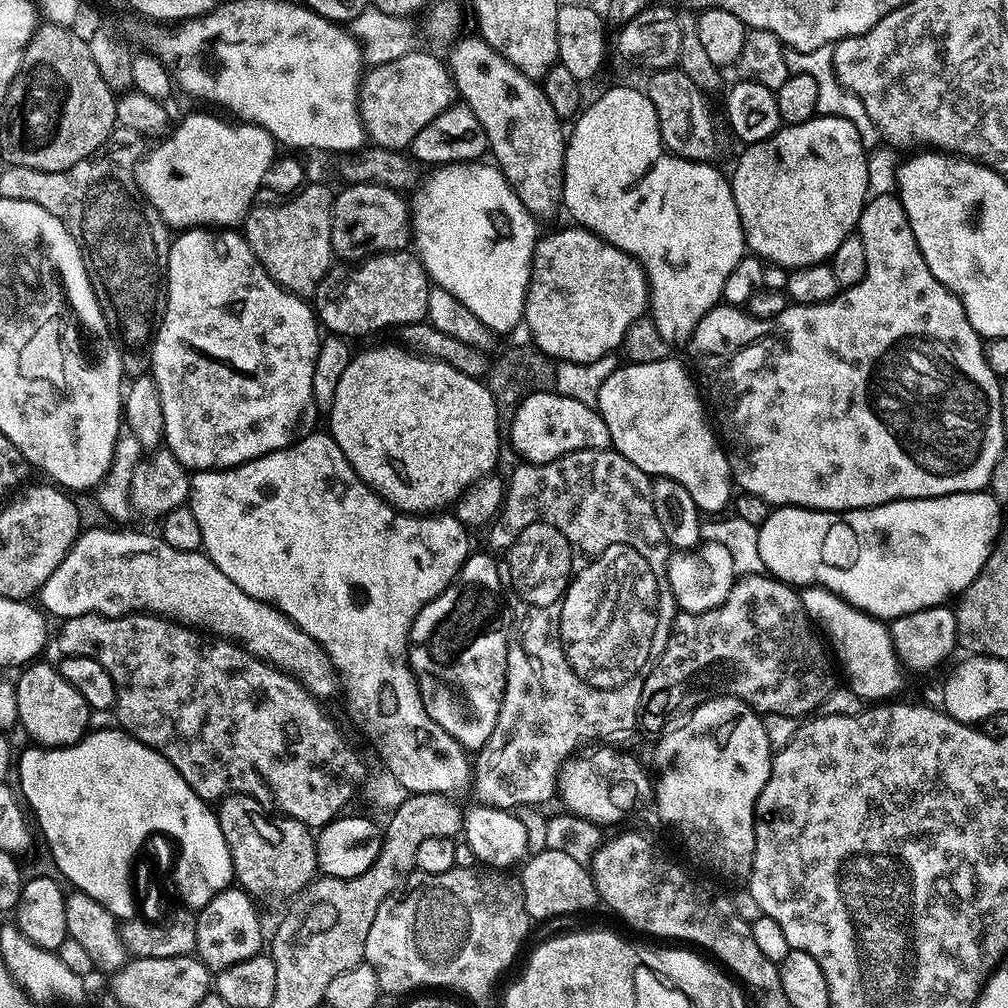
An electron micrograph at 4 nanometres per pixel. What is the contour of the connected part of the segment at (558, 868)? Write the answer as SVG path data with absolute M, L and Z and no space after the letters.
M550 850L529 855L523 861L524 873L518 879L518 887L524 895L524 905L533 921L548 920L551 916L568 916L571 912L584 912L598 904L596 887L591 871L585 865L574 862L562 854L562 850Z

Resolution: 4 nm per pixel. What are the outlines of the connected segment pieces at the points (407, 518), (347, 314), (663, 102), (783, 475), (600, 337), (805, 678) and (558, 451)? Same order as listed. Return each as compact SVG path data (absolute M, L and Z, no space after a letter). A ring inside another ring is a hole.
M313 434L305 440L300 440L293 444L291 448L283 448L277 452L271 452L265 456L260 456L256 460L251 460L245 464L240 464L236 468L221 468L219 470L209 470L206 472L193 471L190 476L188 486L187 503L190 505L194 518L198 521L198 527L202 529L203 551L250 598L258 598L267 604L273 604L277 610L284 612L298 625L303 632L310 634L326 650L330 662L334 662L336 675L340 677L343 691L346 690L349 700L348 708L352 711L352 716L356 719L356 724L368 735L368 740L373 744L373 748L378 753L379 759L383 761L388 756L424 756L424 760L434 760L435 764L440 764L443 760L455 762L466 756L466 750L442 726L438 726L426 714L426 706L420 697L420 686L408 666L408 631L418 618L418 614L427 606L431 600L438 598L438 594L452 585L460 567L470 555L468 549L469 529L465 528L455 515L452 514L405 514L396 511L392 505L383 500L377 492L346 462L342 450L332 441L331 435ZM384 736L400 736L400 740L392 740L392 748L384 744Z
M411 251L382 252L379 256L370 256L367 260L359 261L353 272L333 266L322 278L314 297L314 311L319 323L329 333L345 338L352 336L368 336L371 332L380 332L383 328L399 329L401 324L418 324L427 317L426 298L430 281L425 272L419 255Z
M679 67L661 68L653 71L646 85L650 102L658 114L660 137L665 149L671 155L684 160L712 162L716 156L716 120L712 117L712 108L708 105L709 97Z
M889 194L887 196L871 197L868 203L864 205L864 209L860 215L858 235L862 238L862 246L866 246L866 274L862 278L860 284L855 284L853 288L841 291L834 299L827 300L821 304L792 304L786 310L782 310L782 314L778 314L776 320L759 320L758 318L748 315L743 307L721 302L701 318L698 322L698 326L693 330L691 336L689 336L686 341L686 349L688 348L688 356L692 359L693 365L691 364L691 367L694 369L695 379L702 389L703 395L706 397L706 404L710 409L711 419L718 429L718 440L728 457L728 465L732 471L732 479L735 487L739 489L741 493L757 495L758 498L764 499L770 506L813 508L816 512L849 512L855 508L873 508L879 504L889 504L895 500L925 500L931 496L949 496L955 492L985 491L985 489L991 485L992 471L998 462L998 458L1006 450L1006 444L1004 444L1006 443L1006 437L1002 432L1001 377L996 376L994 370L990 370L990 366L986 366L984 340L976 333L974 326L970 326L970 322L966 318L966 310L962 306L960 299L948 288L941 286L938 282L938 278L934 278L934 274L930 274L930 270L926 266L926 262L920 253L918 242L910 230L910 224L904 214L904 208L900 204L899 196Z
M571 226L572 228L560 228L557 232L552 232L549 236L541 235L536 242L536 249L532 255L532 277L528 283L528 293L524 303L523 323L528 324L528 332L532 335L531 343L539 348L545 357L553 361L564 361L566 363L592 363L603 356L611 356L623 345L626 334L650 308L650 289L648 287L648 277L644 275L643 266L635 260L630 254L618 250L610 242L606 242L602 237L595 236L587 228Z
M761 574L737 579L732 585L728 599L714 610L677 611L670 631L672 633L668 636L668 645L665 646L660 661L657 664L655 661L644 677L642 694L652 694L664 686L681 684L686 680L692 690L694 682L708 684L708 694L710 686L714 686L719 696L737 696L761 714L804 718L815 713L820 704L833 692L832 668L828 665L829 653L804 612L800 592L771 575Z
M534 390L516 405L511 416L512 448L521 461L530 464L545 464L587 448L607 448L612 442L606 422L595 407L560 396L555 390Z

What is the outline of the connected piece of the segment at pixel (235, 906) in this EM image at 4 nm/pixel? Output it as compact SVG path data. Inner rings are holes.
M229 886L218 895L210 898L204 908L195 913L196 950L195 955L213 973L220 972L234 962L246 962L246 958L261 955L266 944L266 932L260 925L260 916L256 913L257 901L253 900L243 888Z

